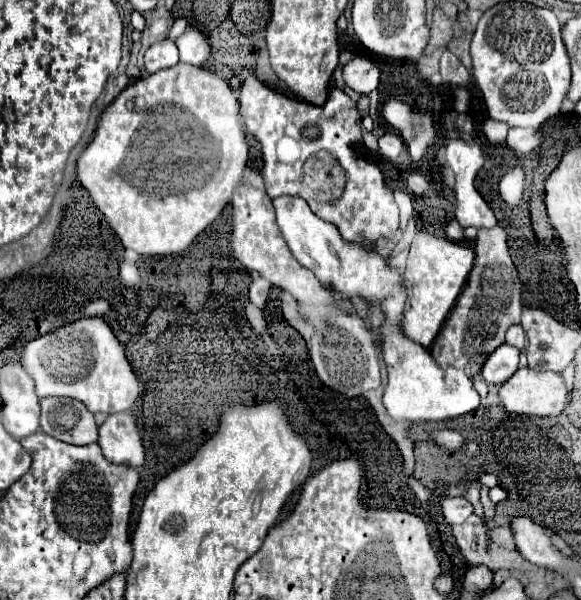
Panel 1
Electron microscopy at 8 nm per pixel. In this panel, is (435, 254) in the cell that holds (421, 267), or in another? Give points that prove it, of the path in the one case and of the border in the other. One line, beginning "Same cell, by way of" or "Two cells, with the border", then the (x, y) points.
Same cell, by way of (420, 256)

